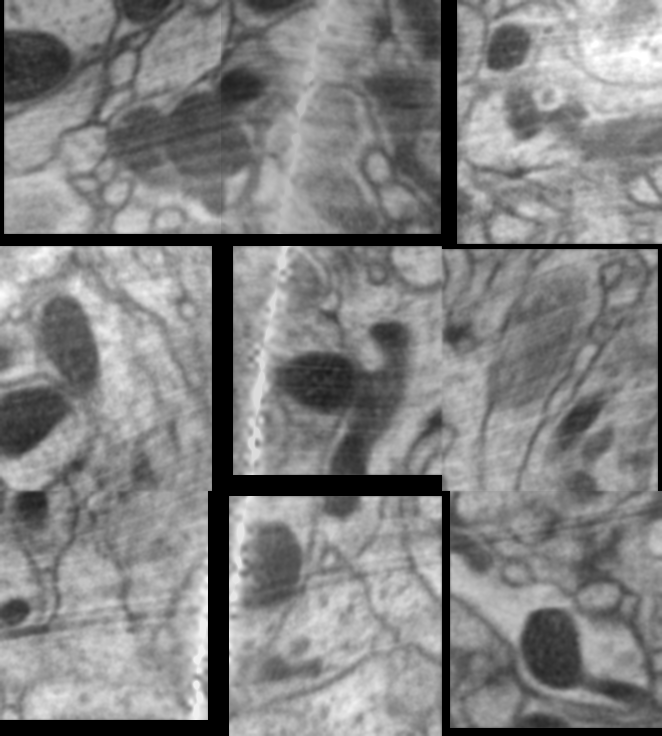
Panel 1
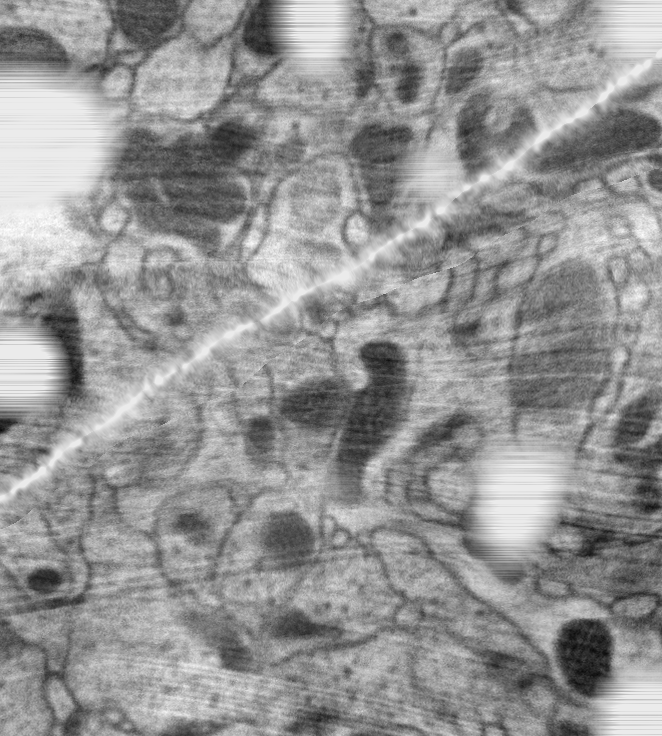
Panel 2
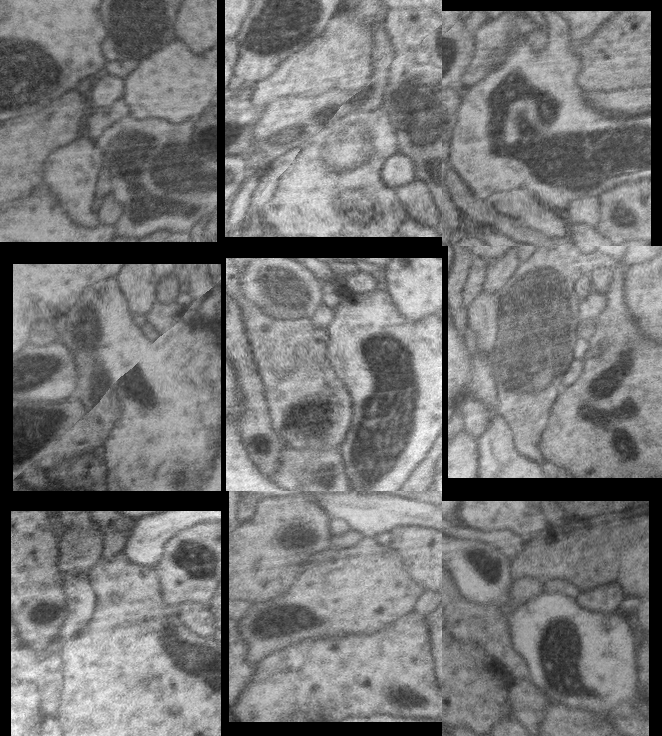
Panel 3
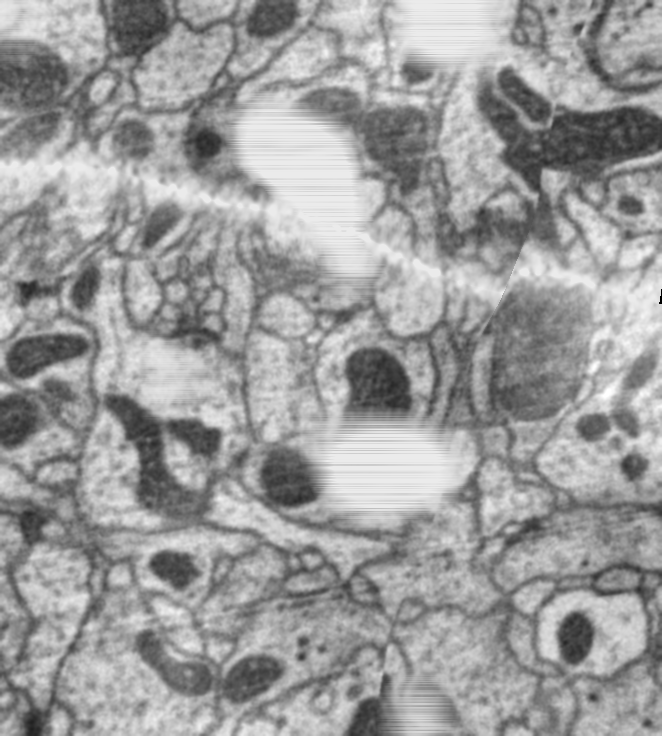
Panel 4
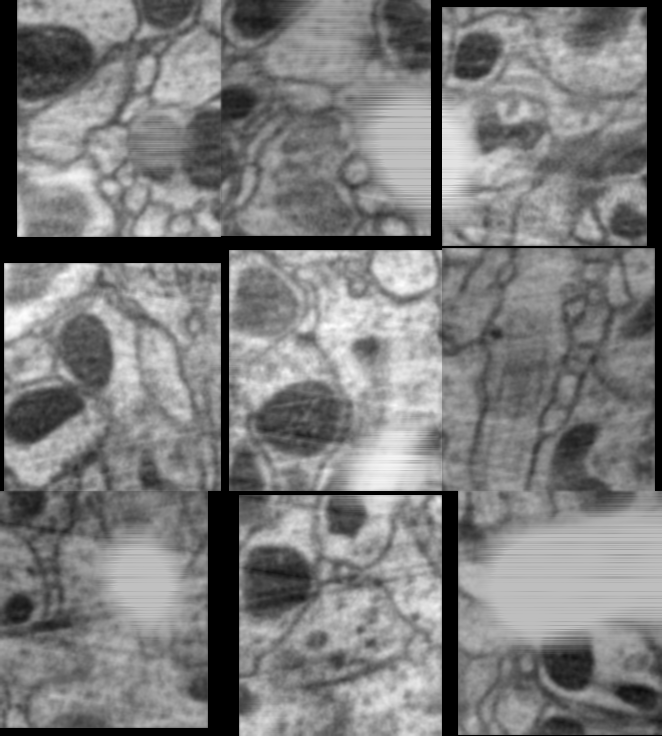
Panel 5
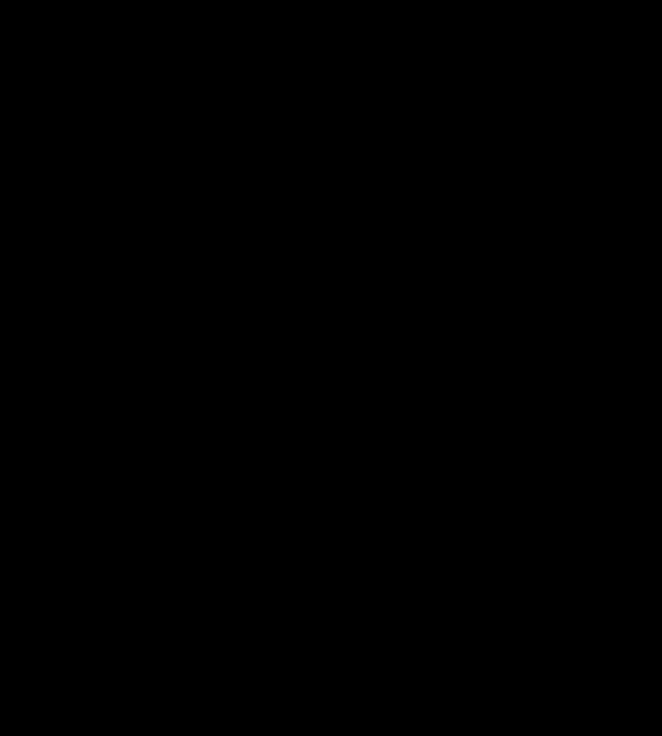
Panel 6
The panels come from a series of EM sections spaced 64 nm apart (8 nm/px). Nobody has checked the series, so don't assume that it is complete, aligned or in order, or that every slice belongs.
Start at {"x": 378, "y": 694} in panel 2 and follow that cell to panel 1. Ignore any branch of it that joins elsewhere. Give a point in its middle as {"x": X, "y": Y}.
{"x": 357, "y": 712}

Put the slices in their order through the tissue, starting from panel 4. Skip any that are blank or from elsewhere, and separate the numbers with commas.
4, 3, 2, 1, 5

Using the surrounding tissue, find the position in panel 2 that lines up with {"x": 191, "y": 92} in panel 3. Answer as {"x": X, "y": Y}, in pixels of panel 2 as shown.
{"x": 202, "y": 83}

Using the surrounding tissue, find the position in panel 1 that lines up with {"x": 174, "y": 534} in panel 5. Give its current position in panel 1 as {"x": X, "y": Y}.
{"x": 178, "y": 534}

